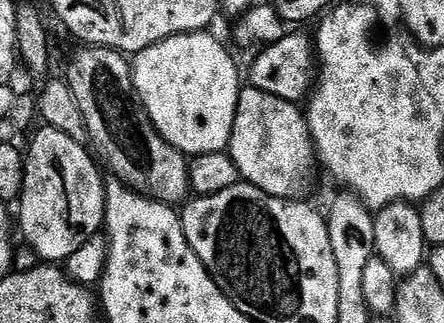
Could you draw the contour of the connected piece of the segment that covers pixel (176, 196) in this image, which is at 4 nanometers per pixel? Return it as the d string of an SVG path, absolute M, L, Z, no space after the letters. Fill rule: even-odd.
M114 50L100 51L94 65L93 79L94 103L99 106L108 134L115 139L116 146L127 159L127 169L124 170L122 179L141 196L156 200L160 204L182 205L191 192L187 173L188 157L174 148L155 129L155 124L147 117L147 112L136 99L135 77L128 57Z

